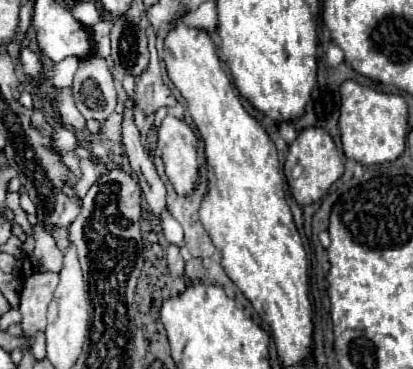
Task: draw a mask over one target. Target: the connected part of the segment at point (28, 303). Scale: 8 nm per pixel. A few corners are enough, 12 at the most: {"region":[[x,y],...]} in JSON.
{"region":[[32,274],[20,290],[22,330],[30,342],[46,328],[58,274]]}

